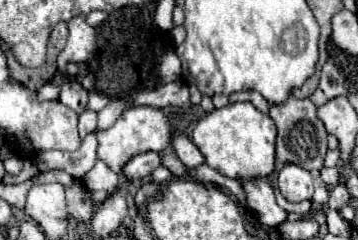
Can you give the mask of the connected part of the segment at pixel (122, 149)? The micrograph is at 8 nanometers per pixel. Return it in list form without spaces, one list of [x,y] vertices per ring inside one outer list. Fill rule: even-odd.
[[[137,106],[137,108],[129,108],[125,110],[117,122],[107,128],[107,130],[97,130],[97,160],[103,160],[109,170],[113,170],[115,174],[121,174],[123,172],[123,166],[137,154],[141,152],[161,152],[165,150],[171,140],[169,140],[169,118],[167,114],[163,114],[163,110],[157,110],[157,108],[151,108],[151,106]]]

